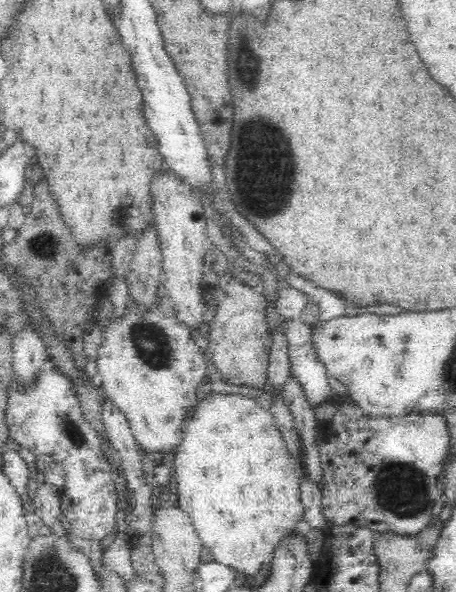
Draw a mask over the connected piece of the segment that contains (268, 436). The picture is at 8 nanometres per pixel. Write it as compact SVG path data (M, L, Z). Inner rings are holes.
M210 391L210 393L200 394L196 407L194 407L194 413L186 422L185 428L181 431L182 441L174 449L174 468L172 470L178 483L178 507L188 513L202 545L210 550L212 559L218 563L232 566L237 573L254 575L262 569L262 565L271 562L271 553L278 540L286 532L296 529L297 523L303 519L299 477L295 470L295 462L292 461L289 451L286 450L286 443L281 437L280 430L278 430L274 414L270 409L260 407L253 397L246 397L240 393L214 393L214 391Z

